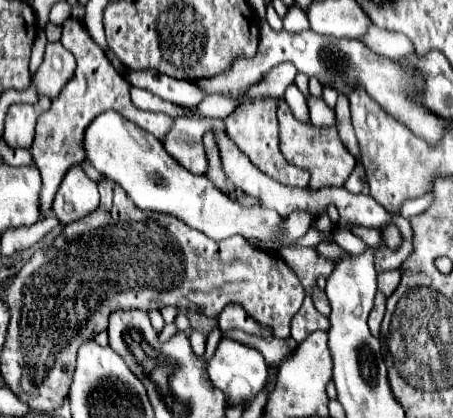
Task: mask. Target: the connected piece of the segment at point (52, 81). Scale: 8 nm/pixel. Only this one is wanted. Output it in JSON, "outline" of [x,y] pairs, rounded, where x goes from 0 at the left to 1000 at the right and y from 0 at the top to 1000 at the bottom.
{"outline":[[[104,103],[95,156],[77,179],[86,227],[121,237],[166,175],[166,141],[135,103]]]}

